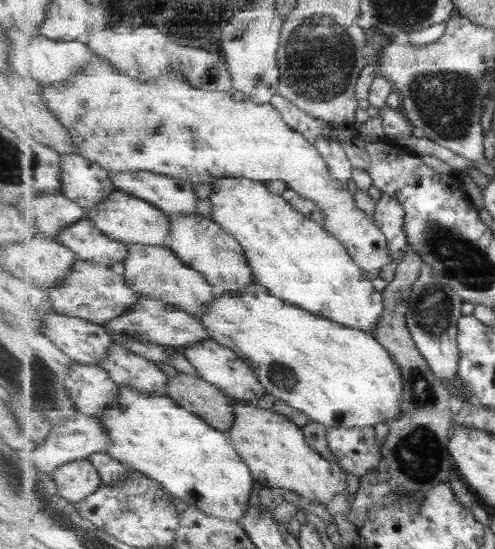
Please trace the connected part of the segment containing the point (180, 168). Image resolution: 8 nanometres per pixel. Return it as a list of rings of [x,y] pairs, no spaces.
[[[95,54],[83,71],[68,82],[41,87],[44,101],[70,130],[79,147],[78,153],[107,169],[110,174],[125,171],[150,171],[158,175],[186,178],[192,183],[212,183],[212,179],[236,177],[267,182],[282,180],[287,187],[315,201],[324,212],[323,226],[346,246],[352,259],[372,280],[384,265],[397,263],[389,254],[389,240],[380,227],[355,202],[346,187],[333,178],[321,152],[282,119],[271,103],[254,103],[230,92],[203,91],[186,82],[182,75],[163,75],[150,82],[134,79],[117,71],[110,60]]]

